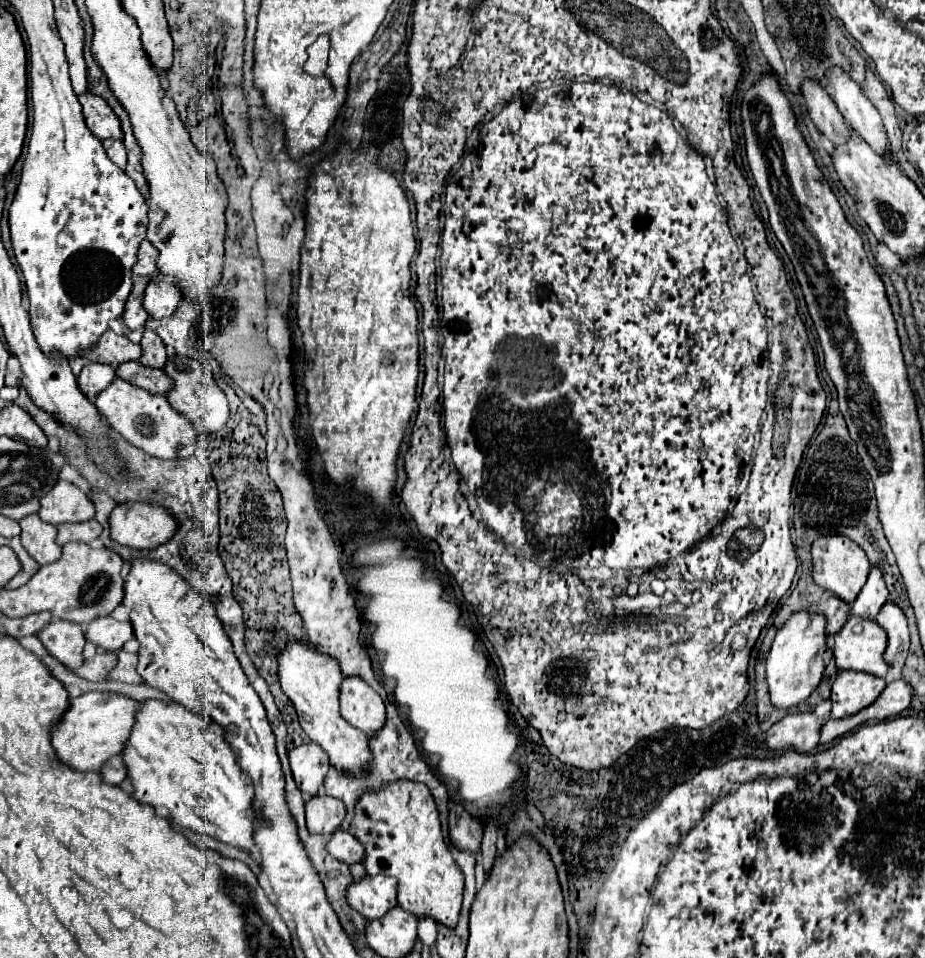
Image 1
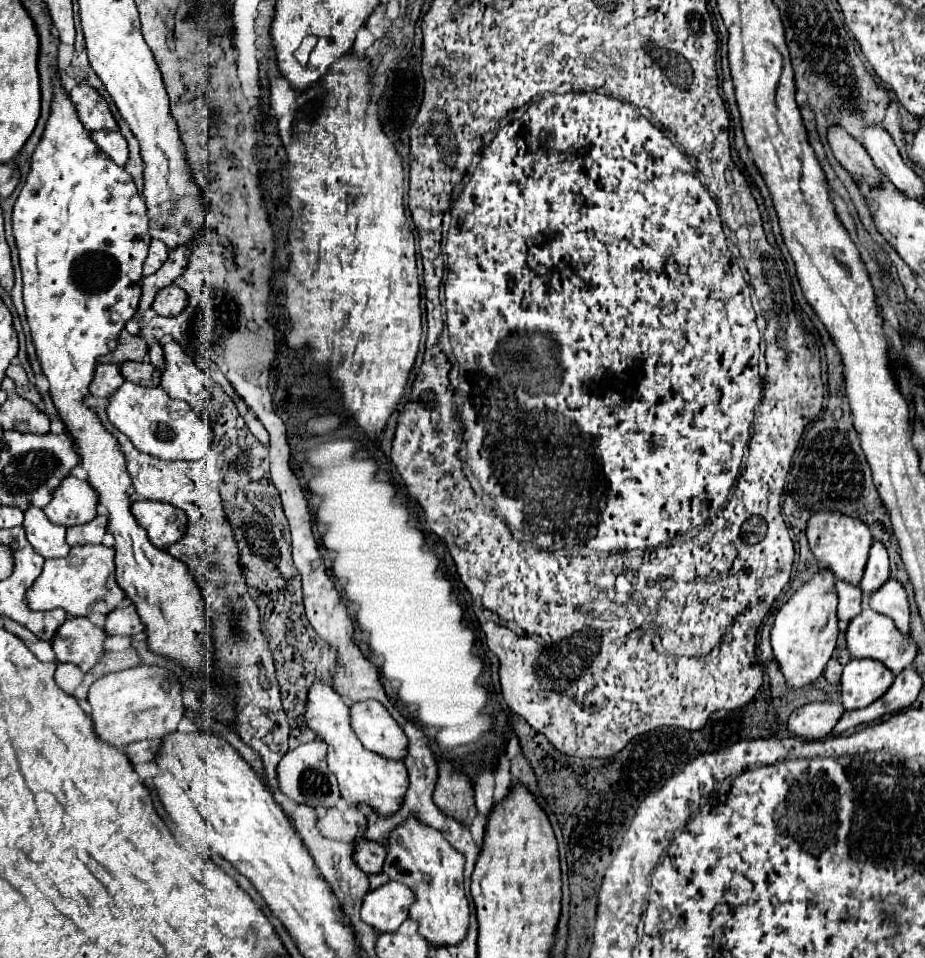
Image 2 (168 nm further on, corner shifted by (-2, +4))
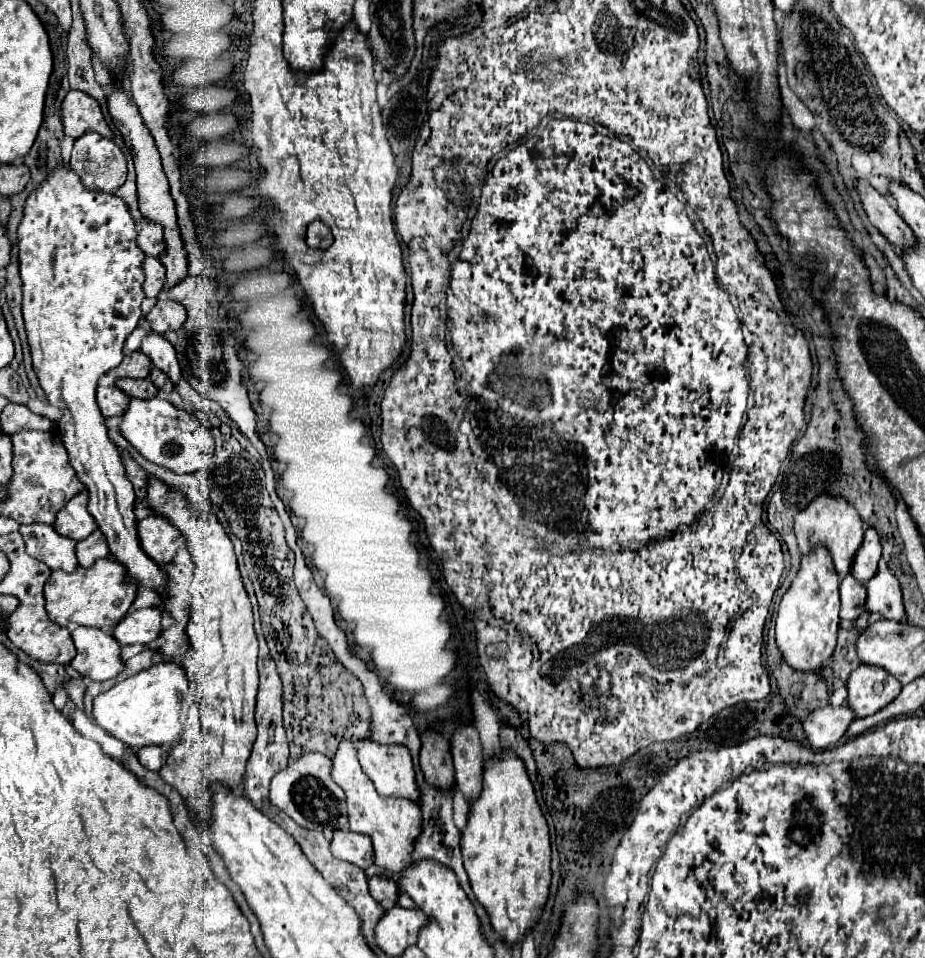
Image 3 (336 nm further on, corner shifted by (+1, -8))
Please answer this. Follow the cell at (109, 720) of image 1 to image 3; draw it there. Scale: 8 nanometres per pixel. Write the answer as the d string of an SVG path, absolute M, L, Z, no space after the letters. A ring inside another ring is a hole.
M160 662L142 670L94 698L94 718L108 734L128 746L174 744L182 732L182 702L190 694L186 670L176 662Z

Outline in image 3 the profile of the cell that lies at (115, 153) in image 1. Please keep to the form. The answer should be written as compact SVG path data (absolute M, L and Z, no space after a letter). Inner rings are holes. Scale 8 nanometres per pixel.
M86 132L74 140L70 168L80 176L86 190L114 192L126 182L126 156L98 132Z

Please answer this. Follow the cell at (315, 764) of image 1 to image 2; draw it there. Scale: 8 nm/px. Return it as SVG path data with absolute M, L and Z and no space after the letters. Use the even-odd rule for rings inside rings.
M313 740L309 744L301 744L299 748L295 750L289 750L279 766L277 766L277 772L279 772L279 788L295 802L299 804L307 804L311 808L331 808L337 804L339 800L339 788L337 788L337 780L335 776L329 772L327 768L327 760L325 760L325 754L327 754L327 746L323 740Z

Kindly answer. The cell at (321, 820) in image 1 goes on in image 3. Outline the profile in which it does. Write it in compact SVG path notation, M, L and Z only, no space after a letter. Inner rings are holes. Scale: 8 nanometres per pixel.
M350 830L334 832L332 854L362 870L374 864L374 850L372 850L370 838L366 838L364 834L354 834Z

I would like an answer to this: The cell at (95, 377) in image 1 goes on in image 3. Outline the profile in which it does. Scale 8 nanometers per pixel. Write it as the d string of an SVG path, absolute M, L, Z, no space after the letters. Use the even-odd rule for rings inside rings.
M98 386L98 392L96 392L96 400L98 400L98 406L100 406L100 412L104 418L110 418L110 416L122 416L126 412L126 406L128 406L128 396L114 388L114 386Z

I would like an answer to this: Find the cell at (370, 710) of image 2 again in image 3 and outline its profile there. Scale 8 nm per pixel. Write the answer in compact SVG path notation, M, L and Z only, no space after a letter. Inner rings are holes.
M360 740L356 742L356 748L360 766L366 776L370 776L380 796L420 802L420 790L406 746L382 746L372 740Z

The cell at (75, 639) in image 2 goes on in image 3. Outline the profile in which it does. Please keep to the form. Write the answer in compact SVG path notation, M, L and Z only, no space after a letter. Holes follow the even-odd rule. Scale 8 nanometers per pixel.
M78 626L72 632L72 640L76 646L76 656L70 666L84 678L102 682L116 678L122 672L124 662L120 658L120 644L110 632Z

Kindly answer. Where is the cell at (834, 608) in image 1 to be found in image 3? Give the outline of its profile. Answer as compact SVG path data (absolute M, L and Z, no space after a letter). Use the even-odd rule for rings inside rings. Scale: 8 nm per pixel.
M846 576L846 578L842 578L842 584L840 584L840 596L842 596L840 618L856 620L864 612L866 586L862 582L858 582L854 576Z

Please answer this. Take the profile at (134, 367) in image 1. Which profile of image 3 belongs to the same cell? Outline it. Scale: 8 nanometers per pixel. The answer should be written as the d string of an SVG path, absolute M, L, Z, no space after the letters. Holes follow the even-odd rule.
M118 378L114 386L118 386L122 392L126 392L132 398L154 398L158 394L158 388L152 384L152 380Z

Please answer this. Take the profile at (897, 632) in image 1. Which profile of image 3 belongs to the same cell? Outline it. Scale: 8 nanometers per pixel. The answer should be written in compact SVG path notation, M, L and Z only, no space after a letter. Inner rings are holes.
M888 568L878 570L878 574L874 574L874 578L868 582L866 588L868 588L868 598L866 598L868 612L884 614L884 618L890 618L896 622L906 620L900 584L892 570Z

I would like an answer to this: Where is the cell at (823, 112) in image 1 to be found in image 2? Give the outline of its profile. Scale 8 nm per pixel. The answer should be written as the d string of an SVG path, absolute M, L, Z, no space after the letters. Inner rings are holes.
M833 124L827 132L829 146L833 150L833 156L845 166L845 170L859 182L873 186L879 182L881 172L875 168L873 160L869 158L867 150L861 142L857 142L845 128L839 128Z

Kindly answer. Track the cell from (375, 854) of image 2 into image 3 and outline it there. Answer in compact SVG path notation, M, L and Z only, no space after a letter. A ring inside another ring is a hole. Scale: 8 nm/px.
M372 876L370 880L368 880L368 884L370 884L370 894L374 896L374 900L376 902L392 902L392 904L396 904L396 900L398 900L398 886L396 886L396 882L394 880L388 880L386 876Z

